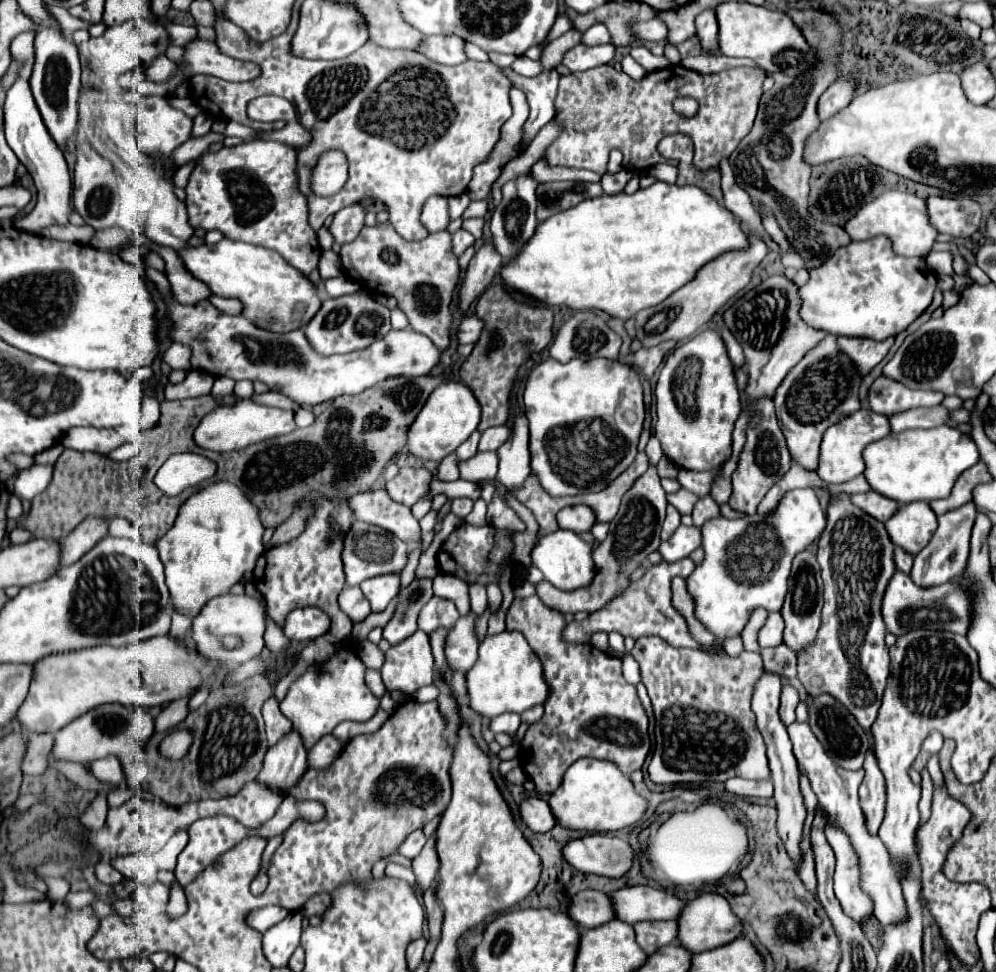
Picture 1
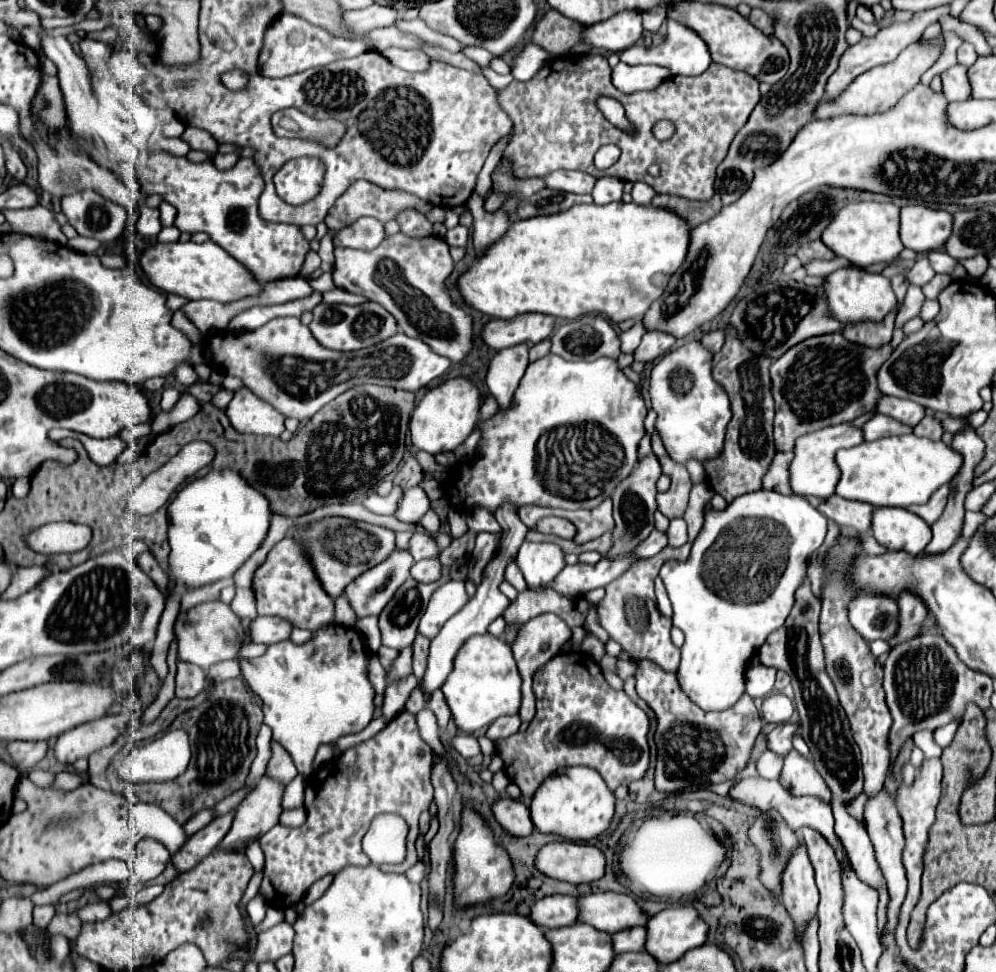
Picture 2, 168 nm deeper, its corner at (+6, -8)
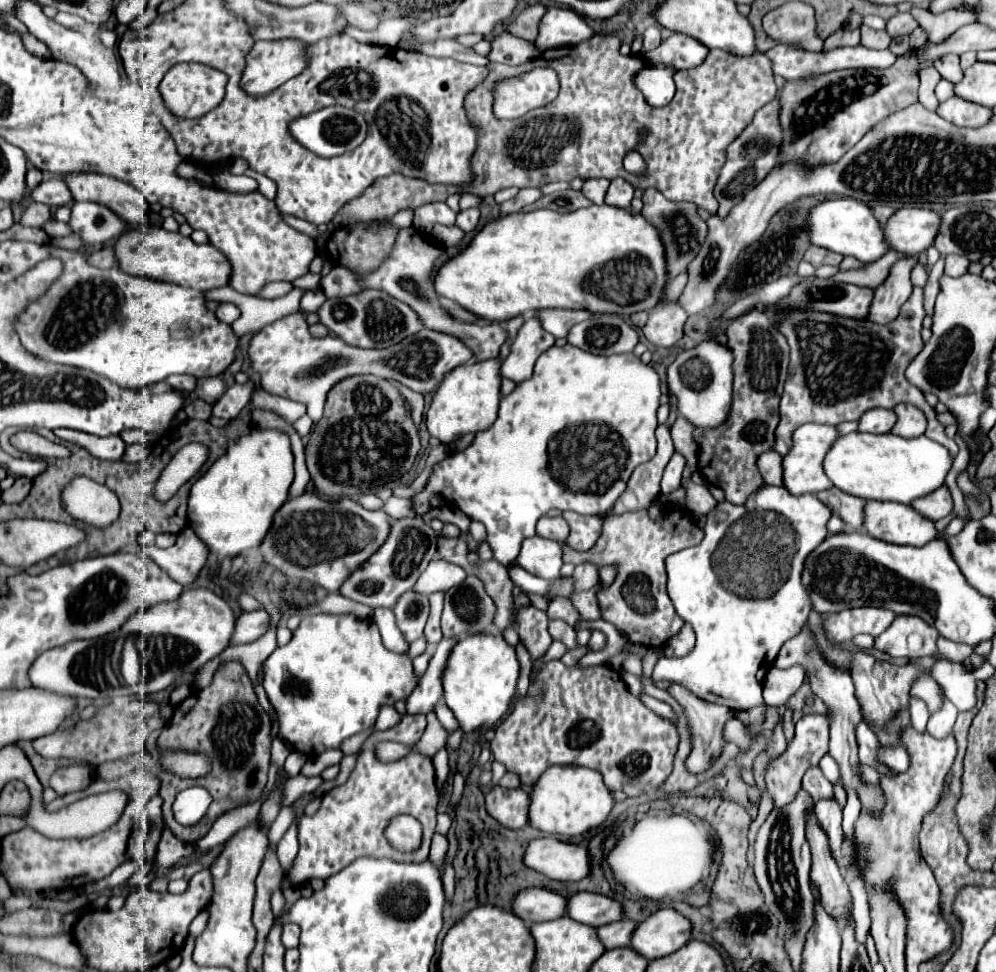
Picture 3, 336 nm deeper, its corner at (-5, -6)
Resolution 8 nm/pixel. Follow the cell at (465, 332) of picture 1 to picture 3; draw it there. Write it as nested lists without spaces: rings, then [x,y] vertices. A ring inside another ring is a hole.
[[[543,309],[537,313],[537,317],[543,323],[543,329],[547,329],[555,337],[567,337],[569,329],[585,319],[591,319],[593,313],[585,309],[577,311],[565,311],[565,309]]]

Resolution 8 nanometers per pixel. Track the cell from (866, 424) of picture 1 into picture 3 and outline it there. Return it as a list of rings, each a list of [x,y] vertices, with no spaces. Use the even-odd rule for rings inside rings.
[[[805,423],[799,429],[793,431],[791,439],[793,445],[787,455],[783,455],[781,467],[783,467],[783,487],[791,495],[803,495],[803,493],[819,493],[823,489],[831,489],[829,477],[823,473],[823,457],[827,455],[827,449],[835,443],[839,437],[837,429],[831,425],[819,425],[819,423]]]

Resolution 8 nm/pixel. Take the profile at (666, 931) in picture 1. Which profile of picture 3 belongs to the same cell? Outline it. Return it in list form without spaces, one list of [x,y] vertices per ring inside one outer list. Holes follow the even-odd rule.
[[[621,919],[597,927],[597,937],[605,945],[605,949],[627,947],[631,941],[631,929],[635,929],[635,923],[629,919]]]

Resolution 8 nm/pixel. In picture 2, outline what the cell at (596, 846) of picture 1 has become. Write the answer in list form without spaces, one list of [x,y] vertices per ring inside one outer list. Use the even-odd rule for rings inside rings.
[[[558,841],[548,843],[538,851],[536,867],[552,879],[580,885],[604,877],[606,857],[594,845]]]

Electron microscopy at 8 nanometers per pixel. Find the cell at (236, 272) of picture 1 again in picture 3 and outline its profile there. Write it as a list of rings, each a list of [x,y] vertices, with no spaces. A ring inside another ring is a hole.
[[[141,227],[137,231],[129,229],[115,241],[113,251],[117,267],[127,275],[151,277],[155,281],[187,285],[203,291],[223,287],[229,283],[231,277],[231,265],[227,265],[227,259],[217,249],[211,249],[209,243],[197,245],[191,237],[183,237],[181,233],[169,233],[163,227]]]

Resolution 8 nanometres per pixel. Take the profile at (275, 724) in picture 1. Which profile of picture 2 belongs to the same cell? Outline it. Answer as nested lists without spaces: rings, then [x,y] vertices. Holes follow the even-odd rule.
[[[274,741],[270,743],[270,749],[272,749],[272,757],[270,757],[266,775],[272,777],[272,779],[290,783],[290,781],[298,775],[296,767],[294,767],[294,763],[292,763],[292,757],[290,757],[280,745],[276,745]]]

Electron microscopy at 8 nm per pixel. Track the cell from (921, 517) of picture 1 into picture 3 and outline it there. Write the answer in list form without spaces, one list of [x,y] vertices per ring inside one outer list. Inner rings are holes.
[[[867,501],[863,513],[865,531],[881,541],[897,545],[925,545],[937,537],[933,521],[913,511],[911,505]]]

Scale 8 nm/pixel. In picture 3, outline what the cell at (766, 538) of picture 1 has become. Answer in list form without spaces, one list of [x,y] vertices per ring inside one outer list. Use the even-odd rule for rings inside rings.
[[[761,485],[743,505],[733,505],[733,503],[727,503],[727,501],[721,501],[717,503],[709,513],[707,513],[707,521],[705,521],[705,537],[703,541],[697,545],[697,547],[689,547],[689,549],[683,549],[683,551],[677,551],[673,555],[667,557],[667,593],[669,593],[669,599],[677,611],[677,615],[689,623],[697,635],[697,645],[695,649],[683,657],[683,659],[667,659],[667,657],[661,657],[653,669],[653,679],[655,681],[673,681],[673,683],[679,683],[683,685],[685,689],[693,691],[697,697],[709,701],[709,703],[715,703],[715,705],[723,705],[723,707],[729,707],[731,711],[747,711],[747,709],[753,709],[753,707],[759,707],[763,705],[763,697],[761,697],[761,691],[763,691],[763,677],[767,675],[767,671],[773,667],[775,663],[775,657],[781,649],[781,645],[785,641],[789,641],[791,637],[799,635],[805,621],[807,621],[807,615],[811,611],[811,601],[807,601],[807,591],[803,589],[801,585],[801,571],[803,571],[803,561],[807,557],[807,553],[811,553],[821,541],[823,537],[827,537],[827,521],[831,517],[831,511],[815,497],[815,495],[791,495],[787,493],[787,489],[783,487],[775,487],[775,485]]]

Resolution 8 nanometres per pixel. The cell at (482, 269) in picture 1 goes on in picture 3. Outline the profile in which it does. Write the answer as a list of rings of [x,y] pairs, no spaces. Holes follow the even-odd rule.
[[[521,189],[513,199],[509,199],[509,201],[505,201],[503,205],[501,205],[501,213],[503,215],[507,215],[507,213],[517,213],[517,211],[521,211],[525,205],[529,205],[529,203],[535,203],[537,199],[541,199],[543,197],[543,193],[541,193],[541,189]]]

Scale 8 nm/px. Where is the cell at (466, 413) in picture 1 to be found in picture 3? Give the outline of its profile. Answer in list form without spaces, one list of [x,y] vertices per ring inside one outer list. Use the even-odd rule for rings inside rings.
[[[485,359],[485,361],[475,361],[461,365],[459,369],[453,369],[445,379],[443,385],[437,389],[433,395],[431,407],[427,409],[427,429],[433,437],[437,437],[441,443],[451,443],[463,433],[477,433],[479,429],[487,429],[499,409],[499,399],[501,399],[501,365],[503,359]]]

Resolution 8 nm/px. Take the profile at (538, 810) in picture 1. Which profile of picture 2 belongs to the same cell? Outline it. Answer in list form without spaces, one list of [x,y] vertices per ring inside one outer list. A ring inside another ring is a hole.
[[[502,797],[498,803],[492,805],[496,821],[510,833],[510,835],[532,835],[534,823],[530,817],[530,809],[522,801],[514,801],[510,797]]]

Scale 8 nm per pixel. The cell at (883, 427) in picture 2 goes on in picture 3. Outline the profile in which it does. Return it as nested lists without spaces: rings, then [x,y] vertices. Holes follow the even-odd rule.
[[[883,407],[869,409],[859,419],[859,431],[865,433],[889,433],[893,425],[895,425],[895,413]]]

